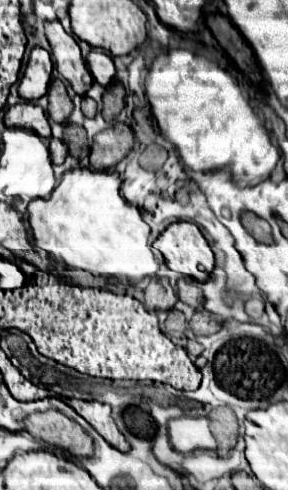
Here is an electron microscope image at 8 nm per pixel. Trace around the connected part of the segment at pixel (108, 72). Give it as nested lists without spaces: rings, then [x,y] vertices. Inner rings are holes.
[[[92,49],[88,55],[86,55],[86,61],[88,61],[88,69],[92,73],[92,77],[108,87],[116,75],[116,69],[114,69],[114,63],[110,59],[110,55],[106,55],[104,51],[98,51],[98,49]]]

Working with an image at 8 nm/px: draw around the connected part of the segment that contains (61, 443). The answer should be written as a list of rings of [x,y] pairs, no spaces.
[[[48,409],[42,413],[36,411],[28,415],[22,423],[24,423],[24,429],[34,439],[42,439],[50,445],[62,447],[78,457],[92,455],[92,439],[84,433],[84,429],[76,421],[68,419],[56,409]]]

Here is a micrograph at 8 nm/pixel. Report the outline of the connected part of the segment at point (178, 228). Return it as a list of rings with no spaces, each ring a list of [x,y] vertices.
[[[176,221],[168,225],[154,241],[154,247],[164,255],[166,263],[184,265],[184,275],[192,275],[198,281],[206,281],[214,269],[214,253],[192,223]]]

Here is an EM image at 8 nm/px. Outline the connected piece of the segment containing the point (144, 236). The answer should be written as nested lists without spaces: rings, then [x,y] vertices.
[[[76,167],[64,171],[58,187],[50,193],[48,199],[34,199],[28,203],[28,225],[34,235],[34,243],[38,249],[46,251],[56,263],[66,267],[84,269],[92,275],[104,277],[126,277],[130,281],[140,281],[144,277],[152,277],[158,271],[158,263],[148,243],[150,227],[142,219],[140,211],[134,205],[128,205],[120,195],[122,179],[118,171],[92,171],[88,167]]]

